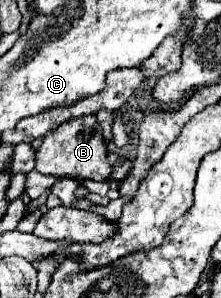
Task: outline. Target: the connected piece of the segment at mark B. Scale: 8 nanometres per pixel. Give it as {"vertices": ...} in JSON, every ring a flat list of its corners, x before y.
{"vertices":[[95,116,73,118,61,124,57,130,49,132,37,150,35,168,41,174,51,174,51,176,77,176,85,180,107,180,111,174,111,168,107,164,107,146,101,138,101,128]]}

